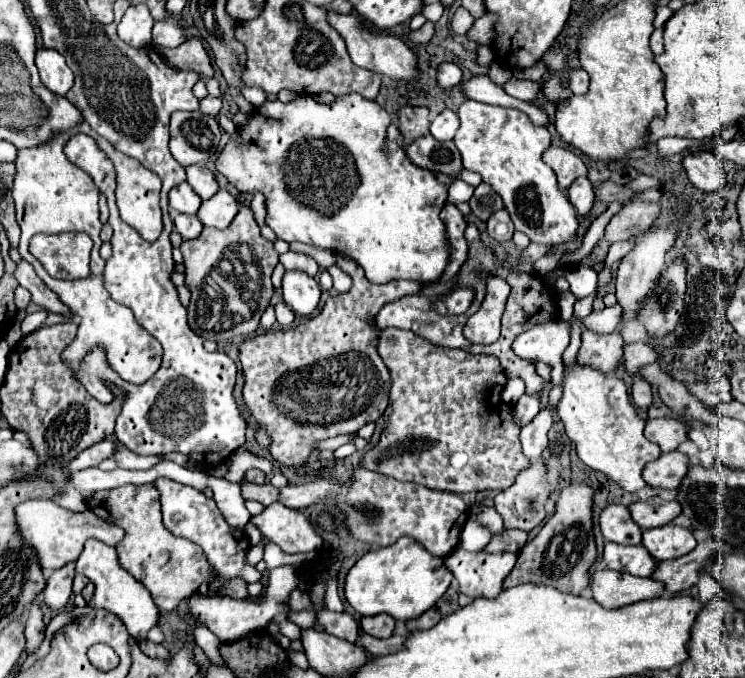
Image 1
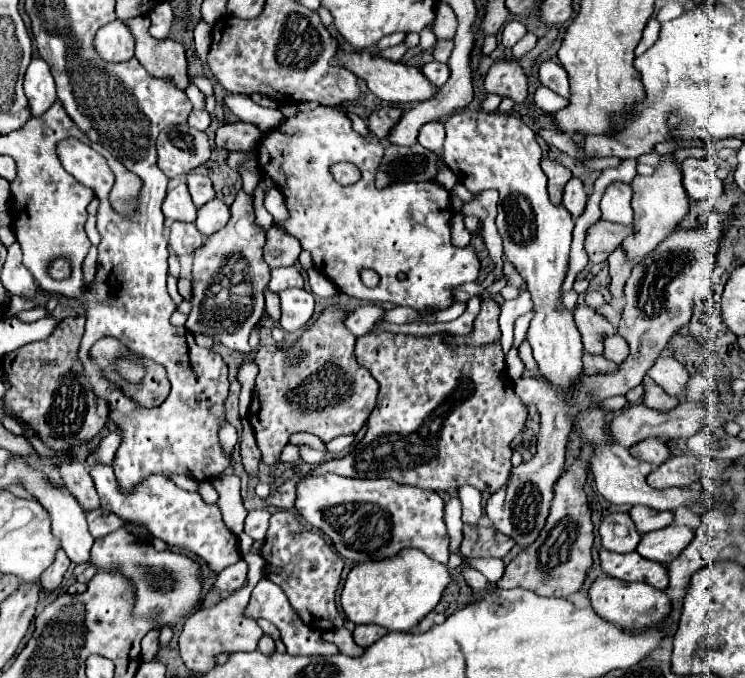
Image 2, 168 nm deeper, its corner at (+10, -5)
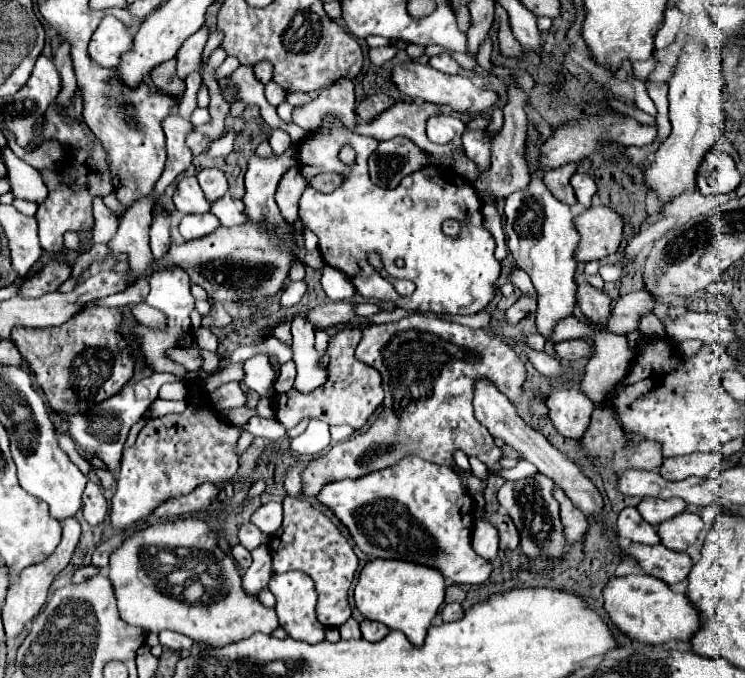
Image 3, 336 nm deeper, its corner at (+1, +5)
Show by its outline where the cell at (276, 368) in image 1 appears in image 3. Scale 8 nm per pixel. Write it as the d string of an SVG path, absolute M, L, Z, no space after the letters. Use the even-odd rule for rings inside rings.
M339 329L329 339L329 381L321 385L321 389L315 389L309 395L297 393L297 389L289 389L283 395L275 395L275 419L285 427L293 429L303 417L323 419L329 425L351 425L353 429L361 429L369 415L383 403L383 387L381 387L381 375L373 367L361 363L355 357L355 347L361 341L363 333L361 329Z

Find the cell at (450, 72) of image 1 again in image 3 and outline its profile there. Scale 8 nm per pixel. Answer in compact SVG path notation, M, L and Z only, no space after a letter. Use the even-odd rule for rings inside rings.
M435 55L435 57L429 59L429 65L431 65L433 69L437 69L437 71L451 73L451 75L455 75L455 73L461 71L459 63L457 63L453 57L449 57L449 55Z

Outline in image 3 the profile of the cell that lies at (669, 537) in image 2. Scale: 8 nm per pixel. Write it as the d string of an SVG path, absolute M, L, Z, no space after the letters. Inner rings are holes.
M683 511L679 515L675 515L673 519L663 521L657 527L657 533L661 537L661 543L667 549L673 551L687 551L687 547L695 545L695 541L699 539L699 533L703 529L703 521L699 515Z

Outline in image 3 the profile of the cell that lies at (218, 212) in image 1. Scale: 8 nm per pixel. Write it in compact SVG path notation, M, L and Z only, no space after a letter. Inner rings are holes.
M229 193L223 195L221 199L217 199L215 203L211 203L211 211L221 221L223 227L235 227L235 225L245 223L243 209L245 209L243 201L233 199Z

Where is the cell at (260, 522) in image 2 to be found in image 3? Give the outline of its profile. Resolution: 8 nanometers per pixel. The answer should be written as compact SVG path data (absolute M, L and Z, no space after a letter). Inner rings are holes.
M269 501L251 515L251 523L265 535L275 533L281 527L281 521L283 521L283 509L279 501Z

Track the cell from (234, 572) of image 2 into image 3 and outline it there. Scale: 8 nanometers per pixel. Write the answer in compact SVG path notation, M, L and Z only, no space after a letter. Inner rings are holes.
M235 545L233 547L233 551L231 551L231 555L233 555L233 559L237 561L237 565L239 567L243 567L243 569L249 569L249 565L251 565L251 553L243 547L243 545Z

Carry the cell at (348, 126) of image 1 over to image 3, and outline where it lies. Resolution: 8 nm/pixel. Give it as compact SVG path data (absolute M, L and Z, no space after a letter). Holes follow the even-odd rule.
M325 115L317 131L309 133L305 139L295 143L295 147L297 147L297 167L299 167L299 173L307 181L311 181L311 177L319 175L319 173L339 173L339 175L343 175L343 183L333 193L323 195L323 193L315 191L311 185L307 185L307 189L303 191L301 201L299 201L299 217L319 237L319 251L321 251L323 261L327 265L343 271L349 277L349 281L355 285L357 293L365 299L393 301L397 307L403 307L403 309L421 309L423 313L431 311L431 313L437 313L437 315L441 315L441 313L473 315L473 313L481 311L483 307L489 305L489 301L495 295L493 285L499 277L501 265L493 255L495 241L483 227L481 201L477 197L477 191L473 189L473 185L469 181L457 177L455 169L447 169L447 167L441 169L439 165L427 165L427 167L415 171L413 175L405 177L395 189L381 189L369 179L369 169L367 169L367 159L377 149L377 145L379 145L379 141L375 137L365 137L365 135L349 131L347 127L341 125L339 117L333 117L333 115ZM347 143L357 151L357 163L353 167L347 167L337 159L339 149ZM319 197L321 197L321 225L319 225ZM445 219L455 219L455 221L461 223L461 233L459 233L457 239L451 239L451 237L443 235L441 223ZM369 251L377 251L381 255L385 271L389 273L389 277L413 281L417 285L415 293L409 295L409 297L401 297L395 291L393 283L389 279L383 279L367 263L367 253ZM397 259L403 259L405 265L397 267L395 265Z

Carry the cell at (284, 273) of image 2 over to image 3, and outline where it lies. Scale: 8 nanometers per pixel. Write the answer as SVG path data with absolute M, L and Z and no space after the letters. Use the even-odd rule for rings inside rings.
M301 279L301 281L291 281L291 283L285 287L283 295L281 295L281 307L291 307L291 305L299 303L301 297L305 295L305 291L307 291L305 279Z

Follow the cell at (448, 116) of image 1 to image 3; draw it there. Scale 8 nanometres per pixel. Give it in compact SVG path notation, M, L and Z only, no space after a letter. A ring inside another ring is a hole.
M433 115L427 121L427 135L433 143L449 143L465 131L465 123L453 115Z

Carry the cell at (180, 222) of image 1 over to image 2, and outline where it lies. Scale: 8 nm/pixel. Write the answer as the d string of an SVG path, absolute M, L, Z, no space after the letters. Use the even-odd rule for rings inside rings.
M182 221L172 223L172 227L170 227L170 249L176 255L194 253L200 245L202 245L202 235L194 223L182 223Z

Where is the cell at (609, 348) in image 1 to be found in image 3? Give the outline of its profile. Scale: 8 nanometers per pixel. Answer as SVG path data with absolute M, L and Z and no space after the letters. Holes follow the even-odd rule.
M581 283L577 289L577 301L579 301L579 309L593 325L597 327L607 325L613 305L611 305L611 299L603 291L597 291L589 283Z

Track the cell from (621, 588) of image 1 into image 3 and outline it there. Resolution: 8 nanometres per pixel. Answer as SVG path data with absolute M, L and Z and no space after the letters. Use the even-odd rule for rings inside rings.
M627 575L627 577L611 577L603 587L605 609L611 621L627 633L631 639L661 645L671 639L689 641L689 637L699 629L699 613L689 603L687 595L675 593L657 577L651 575Z

